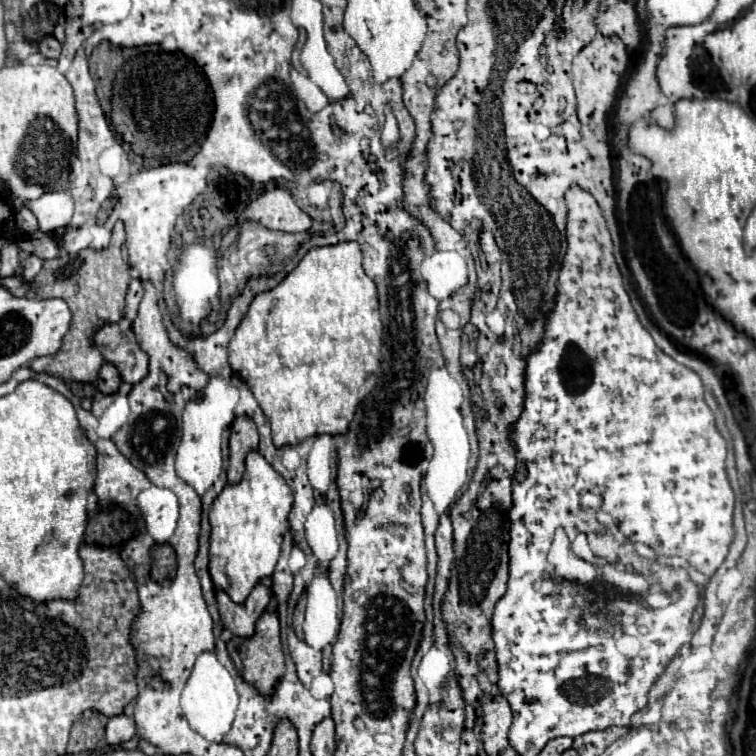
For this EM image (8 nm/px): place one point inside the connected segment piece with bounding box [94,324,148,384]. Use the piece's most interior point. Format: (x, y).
(121, 350)

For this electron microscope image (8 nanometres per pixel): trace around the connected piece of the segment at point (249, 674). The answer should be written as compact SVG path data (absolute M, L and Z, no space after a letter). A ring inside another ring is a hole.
M274 612L262 614L256 622L254 636L252 638L234 636L228 642L228 654L230 654L238 674L244 678L244 682L250 682L250 686L254 686L264 698L270 698L278 678L282 678L282 674L284 674L284 654L282 654L282 642L280 642L278 616ZM246 652L248 652L248 656L246 656Z

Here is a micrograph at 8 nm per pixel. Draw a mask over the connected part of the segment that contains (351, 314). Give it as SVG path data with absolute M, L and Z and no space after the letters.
M340 242L332 248L322 246L322 248L312 248L302 260L300 264L286 274L286 278L272 290L260 292L254 296L250 310L246 312L246 316L242 318L234 338L230 340L228 346L228 362L230 366L234 366L234 370L238 370L238 378L242 382L246 382L254 394L254 398L258 400L258 404L262 406L264 414L268 416L270 424L272 424L272 438L276 446L288 446L288 444L300 444L302 440L310 438L310 436L318 436L318 434L344 434L348 430L348 424L354 418L354 412L358 408L358 404L370 394L376 386L376 376L381 372L382 354L382 322L380 322L380 312L378 312L378 290L376 284L364 274L362 270L362 252L360 246L356 242Z

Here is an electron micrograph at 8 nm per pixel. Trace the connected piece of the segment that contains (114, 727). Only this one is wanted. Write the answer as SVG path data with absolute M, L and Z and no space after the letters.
M120 714L120 716L112 716L108 718L106 724L106 742L110 746L120 746L122 742L128 742L132 736L136 734L136 724L132 718Z

